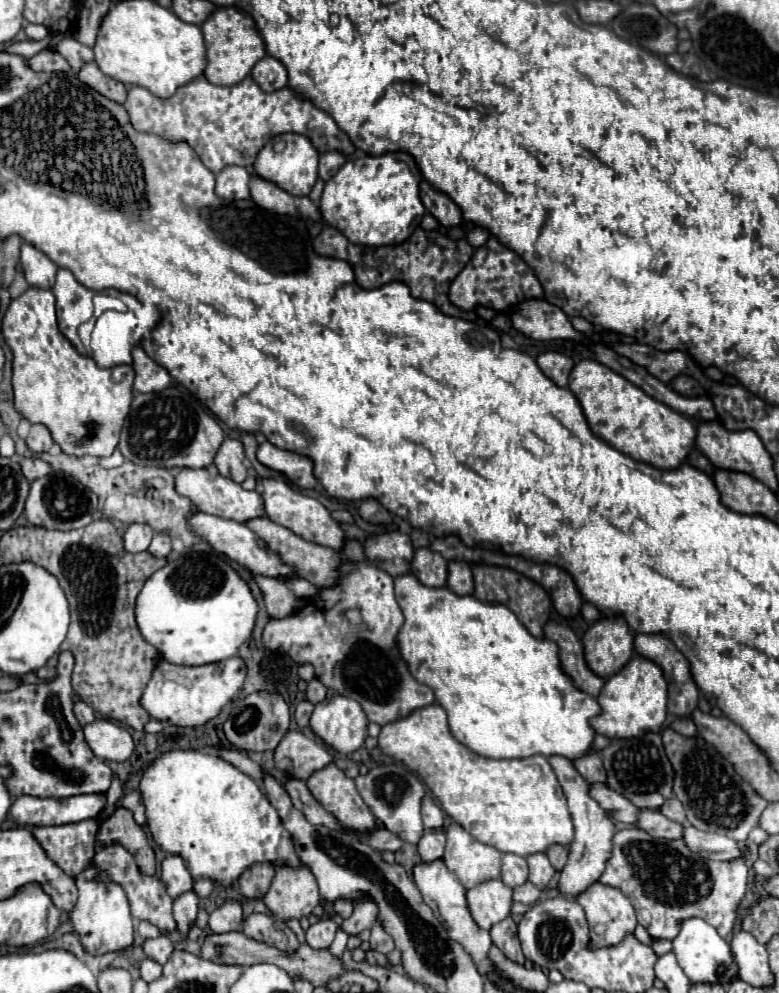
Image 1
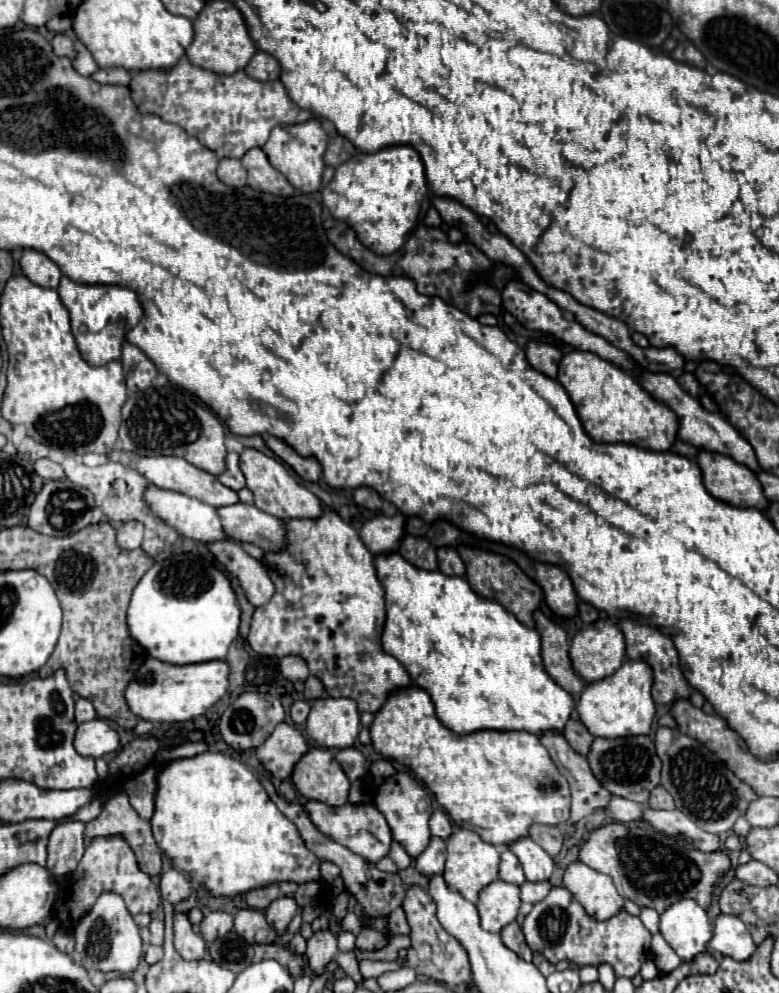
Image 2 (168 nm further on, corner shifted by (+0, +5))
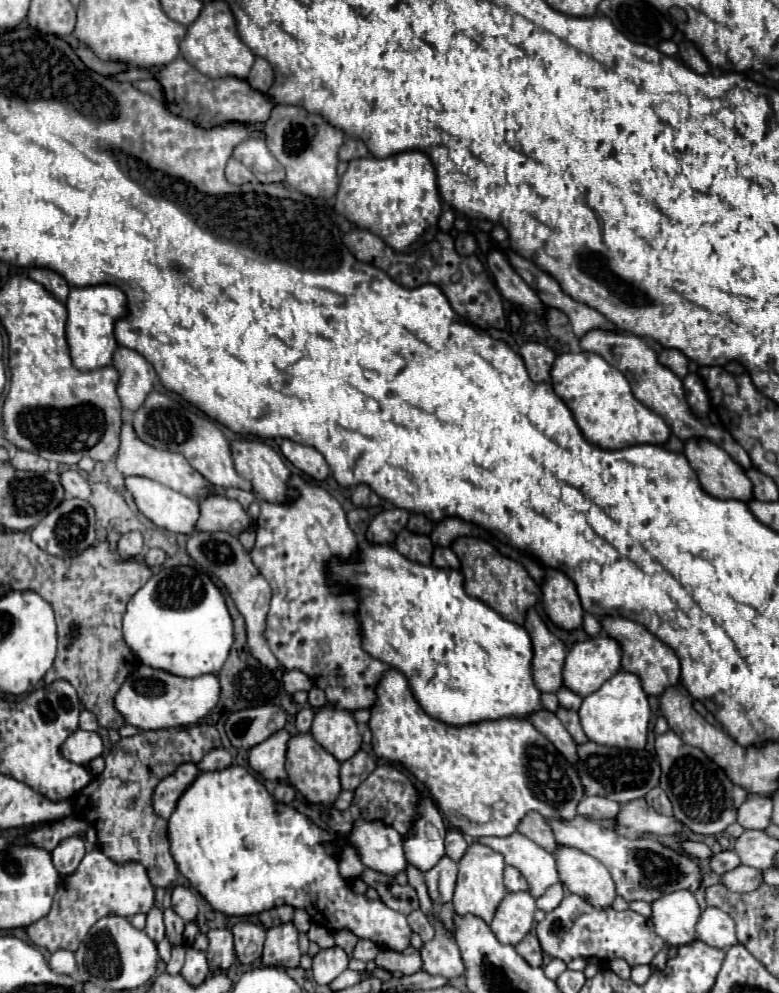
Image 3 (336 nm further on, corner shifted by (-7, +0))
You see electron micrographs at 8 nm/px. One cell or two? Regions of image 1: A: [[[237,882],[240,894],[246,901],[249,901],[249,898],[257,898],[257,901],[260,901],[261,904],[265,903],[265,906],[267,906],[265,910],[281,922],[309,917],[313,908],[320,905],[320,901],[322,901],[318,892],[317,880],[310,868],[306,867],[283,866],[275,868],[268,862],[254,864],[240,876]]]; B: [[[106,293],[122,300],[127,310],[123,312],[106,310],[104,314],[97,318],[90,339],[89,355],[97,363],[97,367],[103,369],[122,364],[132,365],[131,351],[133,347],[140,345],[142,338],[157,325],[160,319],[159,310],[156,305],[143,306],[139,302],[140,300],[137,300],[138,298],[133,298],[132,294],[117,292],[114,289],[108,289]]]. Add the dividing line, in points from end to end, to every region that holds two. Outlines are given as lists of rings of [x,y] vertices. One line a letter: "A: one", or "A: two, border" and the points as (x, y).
A: two, border (276, 868), (270, 885), (260, 901)
B: one

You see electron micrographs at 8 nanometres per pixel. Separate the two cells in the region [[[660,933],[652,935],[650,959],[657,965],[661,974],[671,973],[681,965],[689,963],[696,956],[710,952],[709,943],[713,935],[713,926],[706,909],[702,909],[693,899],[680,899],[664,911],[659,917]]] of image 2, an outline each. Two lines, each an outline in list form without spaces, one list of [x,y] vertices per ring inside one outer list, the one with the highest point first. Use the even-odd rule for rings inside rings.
[[[680,899],[659,917],[661,936],[671,945],[681,962],[710,952],[713,926],[706,909],[693,899]]]
[[[660,933],[652,935],[650,959],[661,974],[671,973],[681,965],[681,959]]]

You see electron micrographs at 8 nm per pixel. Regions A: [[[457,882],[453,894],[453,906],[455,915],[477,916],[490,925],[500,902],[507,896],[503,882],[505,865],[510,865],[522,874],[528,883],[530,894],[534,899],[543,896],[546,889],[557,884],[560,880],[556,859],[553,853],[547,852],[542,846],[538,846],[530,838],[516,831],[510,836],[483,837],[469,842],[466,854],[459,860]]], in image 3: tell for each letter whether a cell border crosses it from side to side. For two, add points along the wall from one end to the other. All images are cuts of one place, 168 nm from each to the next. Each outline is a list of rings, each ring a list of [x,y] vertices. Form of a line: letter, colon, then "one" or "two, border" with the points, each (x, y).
A: two, border (475, 840), (497, 851), (503, 857), (505, 864)

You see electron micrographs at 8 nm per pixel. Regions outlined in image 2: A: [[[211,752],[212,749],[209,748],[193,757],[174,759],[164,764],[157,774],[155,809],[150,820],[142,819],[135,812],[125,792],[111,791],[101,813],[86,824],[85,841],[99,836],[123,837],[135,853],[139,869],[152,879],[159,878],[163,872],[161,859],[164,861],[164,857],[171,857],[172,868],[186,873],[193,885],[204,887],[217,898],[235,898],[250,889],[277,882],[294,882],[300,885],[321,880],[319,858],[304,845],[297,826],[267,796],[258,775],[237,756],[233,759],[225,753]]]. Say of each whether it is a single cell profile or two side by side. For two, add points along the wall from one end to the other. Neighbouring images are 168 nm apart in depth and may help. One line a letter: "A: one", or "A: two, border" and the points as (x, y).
A: two, border (150, 820), (152, 836), (163, 857)

